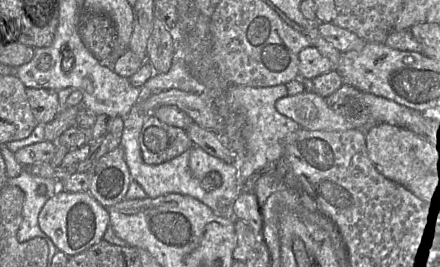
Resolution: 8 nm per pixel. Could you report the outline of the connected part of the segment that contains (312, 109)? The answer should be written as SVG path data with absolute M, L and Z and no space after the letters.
M316 92L287 95L275 103L276 110L308 131L346 131L352 129L345 118L332 110L326 98Z

